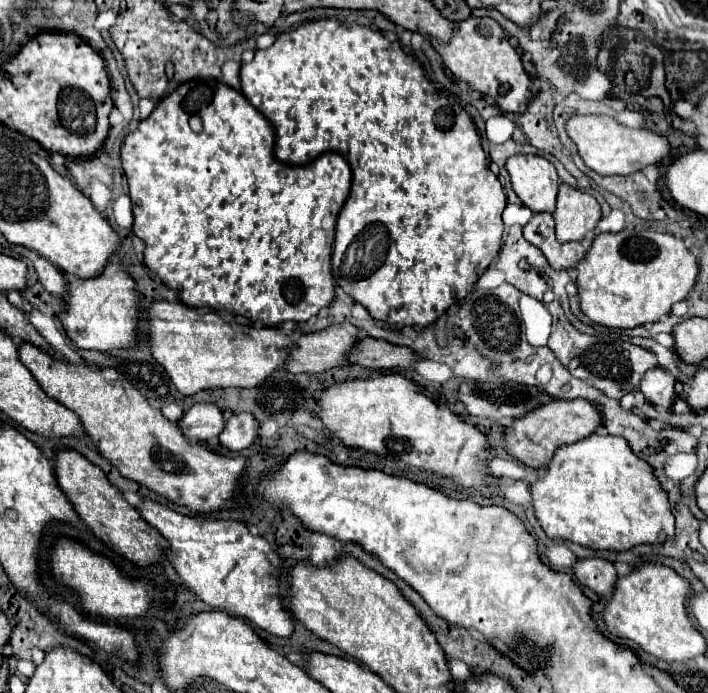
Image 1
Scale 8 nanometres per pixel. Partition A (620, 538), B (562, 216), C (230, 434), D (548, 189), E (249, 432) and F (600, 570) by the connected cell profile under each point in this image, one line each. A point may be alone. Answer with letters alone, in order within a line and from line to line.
A
B
C E
D
F

